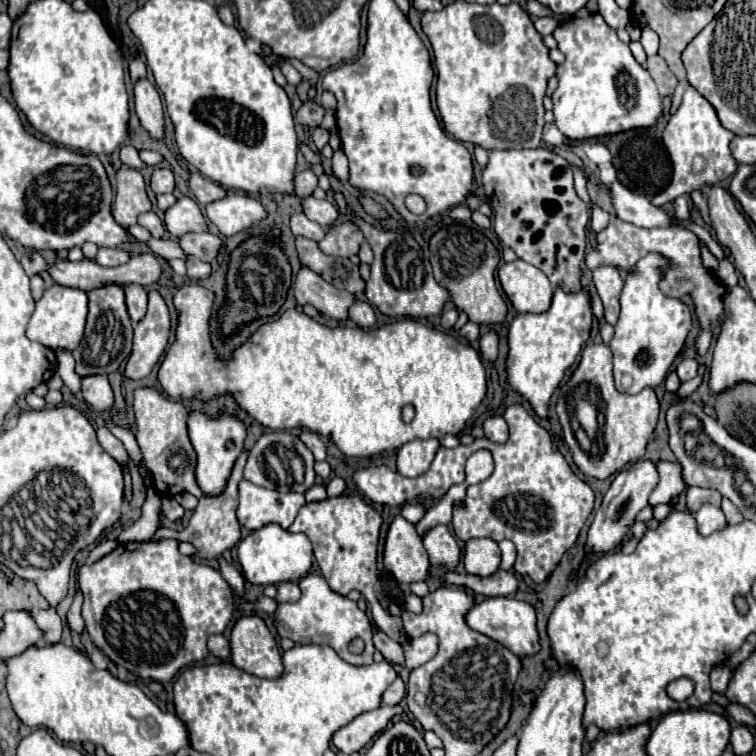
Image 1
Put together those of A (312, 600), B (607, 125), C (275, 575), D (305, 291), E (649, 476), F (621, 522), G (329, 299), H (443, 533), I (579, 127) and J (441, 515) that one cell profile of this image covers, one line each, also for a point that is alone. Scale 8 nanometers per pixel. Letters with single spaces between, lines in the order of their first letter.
A
B I
C
D G
E F
H
J

